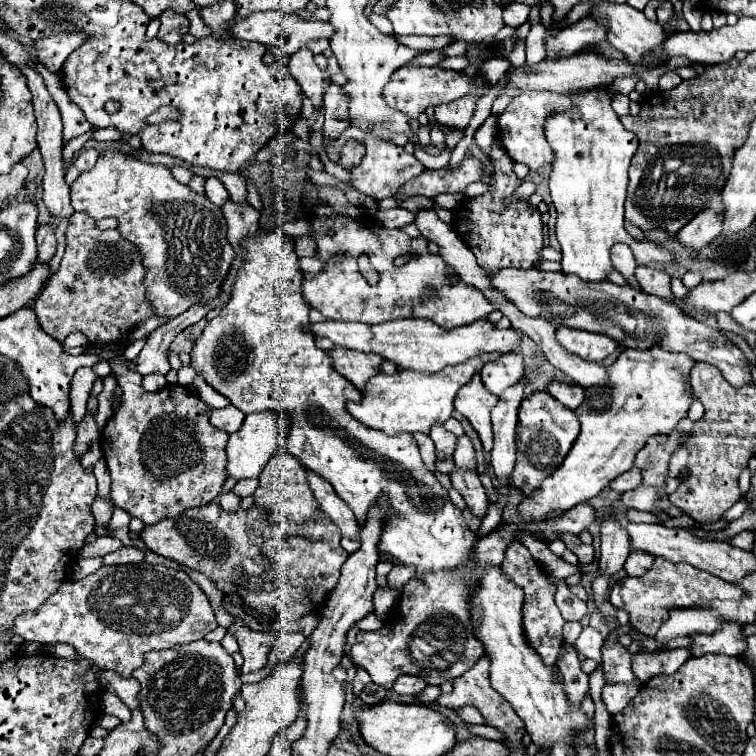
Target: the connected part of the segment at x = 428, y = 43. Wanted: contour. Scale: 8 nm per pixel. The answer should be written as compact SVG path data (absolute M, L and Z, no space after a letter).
M395 36L401 44L413 48L413 50L439 50L449 46L453 40L445 38L427 38L427 36Z

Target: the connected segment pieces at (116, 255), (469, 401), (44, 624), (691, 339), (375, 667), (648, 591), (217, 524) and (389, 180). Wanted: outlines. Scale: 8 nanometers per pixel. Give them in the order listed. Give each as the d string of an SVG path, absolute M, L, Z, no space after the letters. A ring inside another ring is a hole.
M73 212L67 228L67 250L61 266L45 284L41 296L33 304L33 310L39 318L41 328L59 342L63 342L71 332L81 332L87 338L87 346L121 346L127 344L133 328L155 316L155 308L147 300L147 286L143 286L145 274L147 268L143 264L143 254L139 252L139 248L135 248L135 244L123 240L117 228L99 230L93 218L81 212Z
M479 374L473 376L473 380L459 390L459 396L455 396L455 408L471 422L471 426L477 430L483 450L491 452L493 448L493 428L491 428L491 410L495 408L497 398L491 396L479 378Z
M127 564L127 566L101 566L95 574L77 580L63 582L55 594L51 594L39 610L23 612L15 620L15 632L27 642L71 644L81 656L93 660L103 670L113 670L121 678L129 678L151 650L165 650L179 644L195 642L217 626L213 608L207 594L185 572L173 570L161 564Z
M503 268L499 272L489 272L489 280L495 290L499 290L527 316L541 316L557 326L599 332L619 342L623 348L649 350L659 346L667 352L683 352L697 362L703 360L717 366L725 380L735 388L751 382L745 354L729 340L725 340L717 330L685 314L675 302L645 294L631 286L617 286L611 282L585 282L579 280L579 276L543 272L539 268Z
M579 504L571 510L567 510L565 514L557 516L557 518L551 518L551 520L543 520L543 522L529 522L529 524L501 524L499 528L495 528L493 532L489 532L487 536L481 536L479 544L475 546L475 562L469 564L469 566L461 566L461 568L455 568L455 570L443 570L443 572L431 572L427 574L423 580L419 578L411 578L403 592L401 592L401 598L399 598L399 604L395 604L395 608L389 612L383 628L379 630L373 630L373 632L359 632L357 638L355 638L355 644L351 648L351 662L359 668L365 668L371 676L373 682L381 684L383 688L391 688L393 682L403 676L403 674L415 674L415 676L421 676L427 684L443 684L445 680L453 678L453 674L449 674L449 668L455 666L455 678L461 676L463 672L467 672L471 666L475 666L475 662L485 654L481 642L475 638L473 630L471 630L471 618L469 618L469 608L467 608L467 596L469 592L473 590L473 586L477 584L479 576L481 576L481 570L487 566L487 564L501 564L503 562L503 556L505 556L505 550L511 542L517 542L517 532L531 532L535 538L541 536L545 542L553 542L553 540L559 540L559 536L563 532L571 532L571 534L579 534L581 530L585 530L587 526L591 526L595 522L595 508L589 506L589 504ZM425 648L423 658L427 658L427 648L429 648L429 658L433 654L437 656L443 656L447 662L449 662L449 668L447 670L437 670L437 668L429 668L427 664L423 666L421 664L421 672L419 672L419 664L415 662L411 650L421 650Z
M655 558L651 570L647 570L645 576L639 576L639 578L625 576L625 578L621 578L611 588L609 600L617 608L629 612L631 624L635 626L637 632L643 632L645 636L655 636L659 624L667 618L667 612L671 608L693 606L693 604L707 602L711 598L721 598L721 600L735 598L737 600L741 596L743 596L743 592L741 592L739 586L727 584L725 580L721 580L717 576L711 576L709 572L697 570L691 564L683 564L683 562L681 564L673 564L673 562L663 560L663 558Z
M211 502L183 512L181 520L169 518L145 526L141 540L155 554L203 572L223 594L239 594L249 608L259 610L271 620L299 620L307 612L323 608L349 556L341 548L339 529L318 506L317 502L317 524L297 530L285 522L267 522L267 516L255 506L227 514L217 502Z
M361 132L357 138L367 148L367 154L365 154L363 162L351 170L351 176L353 176L351 184L361 194L371 196L375 200L389 198L389 196L393 196L399 190L401 184L405 184L407 180L411 180L413 176L417 176L419 172L423 172L423 164L413 154L409 154L403 146L397 146L397 144L391 144L391 142L385 142L385 140L379 140L371 132Z

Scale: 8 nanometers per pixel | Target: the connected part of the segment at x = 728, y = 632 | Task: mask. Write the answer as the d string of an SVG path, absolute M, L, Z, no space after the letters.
M725 624L719 632L711 636L693 636L693 646L691 654L693 656L703 656L707 652L715 654L727 654L727 656L739 656L747 648L745 638L741 634L741 626L737 624Z

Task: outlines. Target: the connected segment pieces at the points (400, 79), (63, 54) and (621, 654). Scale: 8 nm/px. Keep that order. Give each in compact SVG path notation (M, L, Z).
M403 66L403 68L399 68L399 72L395 72L389 86L395 92L383 92L383 98L385 98L387 106L403 112L409 118L417 118L427 106L439 106L439 104L445 104L445 102L453 102L453 100L465 96L467 92L471 92L473 80L465 78L465 76L459 76L457 72L451 72L451 70L443 70L439 66L433 66L433 68Z
M75 30L75 32L59 32L55 36L47 36L35 42L37 48L37 56L39 62L47 66L47 70L57 72L63 62L67 60L67 56L79 48L79 44L83 44L83 40L87 40L87 36L83 36L83 32Z
M615 638L615 640L605 640L601 648L601 666L605 674L607 684L633 684L639 682L631 668L633 654Z

